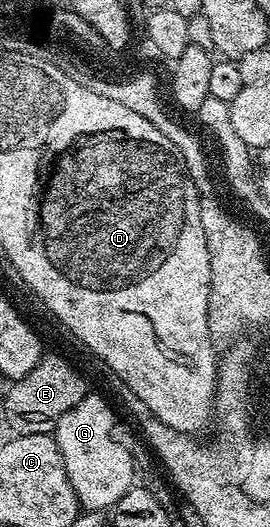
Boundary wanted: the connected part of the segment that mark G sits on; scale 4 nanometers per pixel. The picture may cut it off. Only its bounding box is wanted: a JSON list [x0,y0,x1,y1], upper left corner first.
[53,394,135,510]

